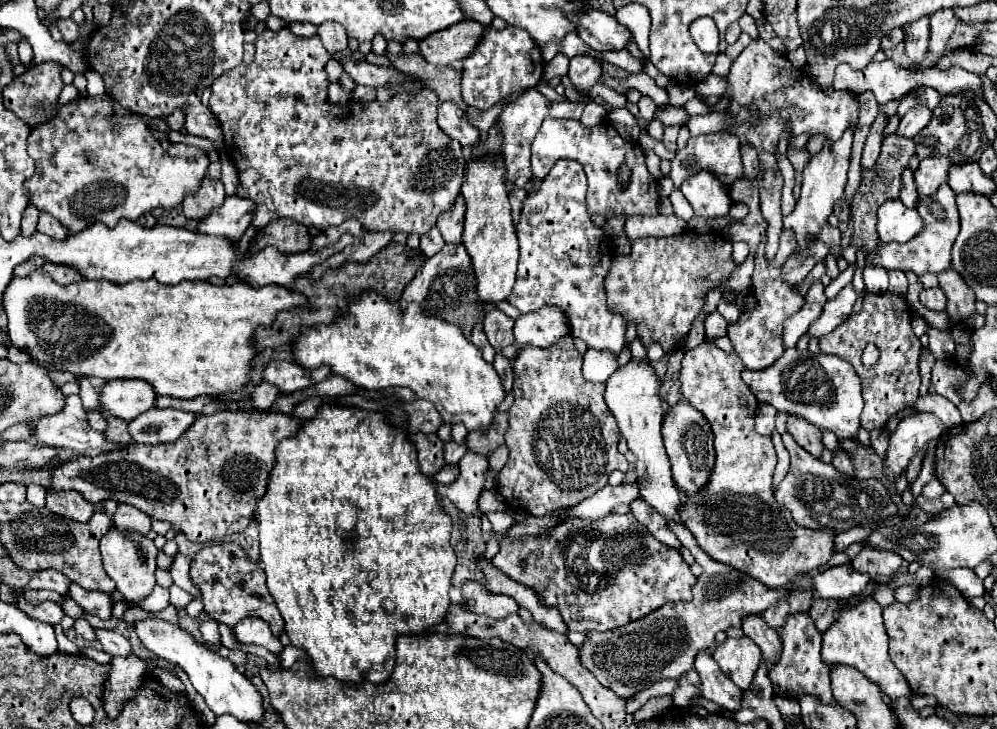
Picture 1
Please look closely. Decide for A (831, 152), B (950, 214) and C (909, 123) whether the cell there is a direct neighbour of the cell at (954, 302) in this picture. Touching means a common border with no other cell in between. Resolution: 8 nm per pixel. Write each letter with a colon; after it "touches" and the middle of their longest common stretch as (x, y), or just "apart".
A: apart
B: touches (943, 270)
C: apart

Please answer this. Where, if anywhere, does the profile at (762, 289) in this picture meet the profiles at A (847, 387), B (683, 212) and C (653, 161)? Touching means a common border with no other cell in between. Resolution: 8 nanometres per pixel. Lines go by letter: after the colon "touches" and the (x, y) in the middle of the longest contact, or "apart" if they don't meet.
A: touches (767, 367)
B: apart
C: apart

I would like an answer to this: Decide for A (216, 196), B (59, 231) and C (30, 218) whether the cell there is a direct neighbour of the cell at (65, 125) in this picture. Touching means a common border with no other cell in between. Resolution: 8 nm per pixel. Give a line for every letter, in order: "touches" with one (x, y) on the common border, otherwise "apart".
A: touches (194, 192)
B: touches (57, 220)
C: touches (35, 206)

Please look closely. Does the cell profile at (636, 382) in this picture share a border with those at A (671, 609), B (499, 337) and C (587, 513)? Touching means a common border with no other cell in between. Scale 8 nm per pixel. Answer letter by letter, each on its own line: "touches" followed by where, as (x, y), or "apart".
A: touches (674, 521)
B: apart
C: touches (638, 487)

